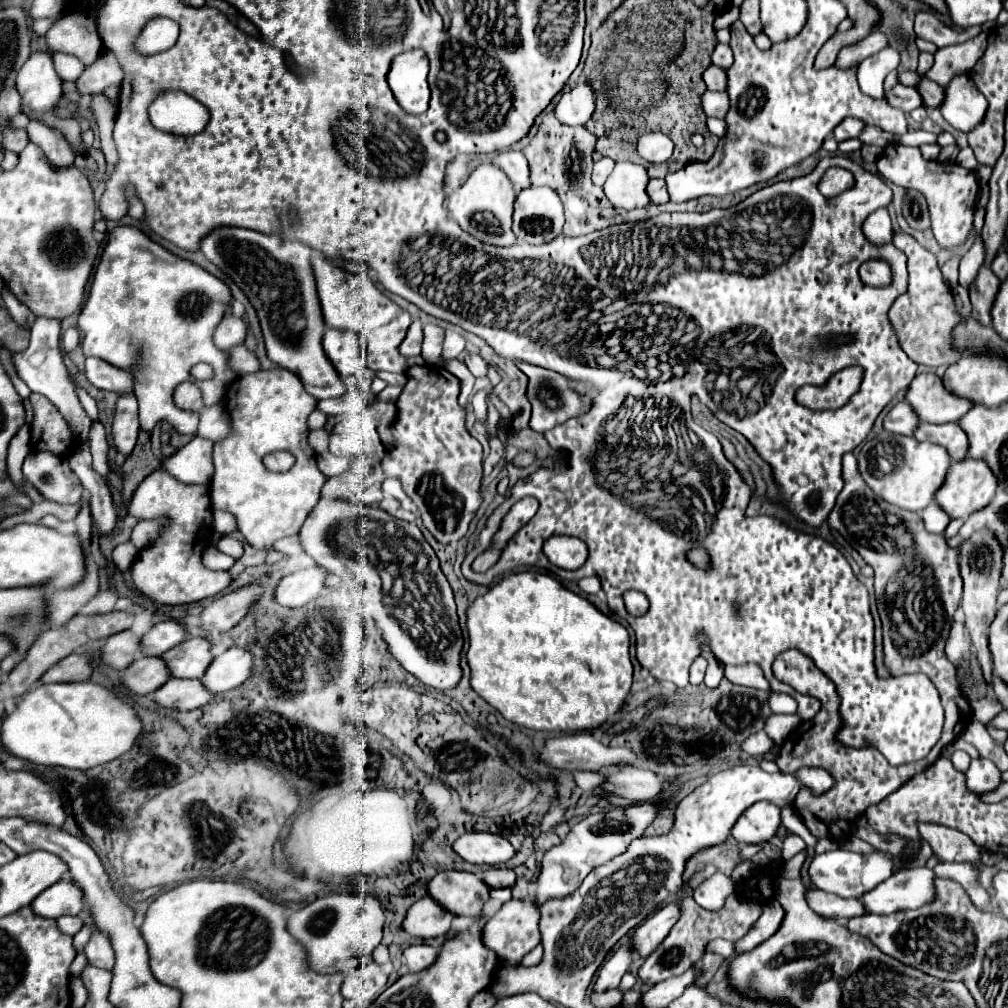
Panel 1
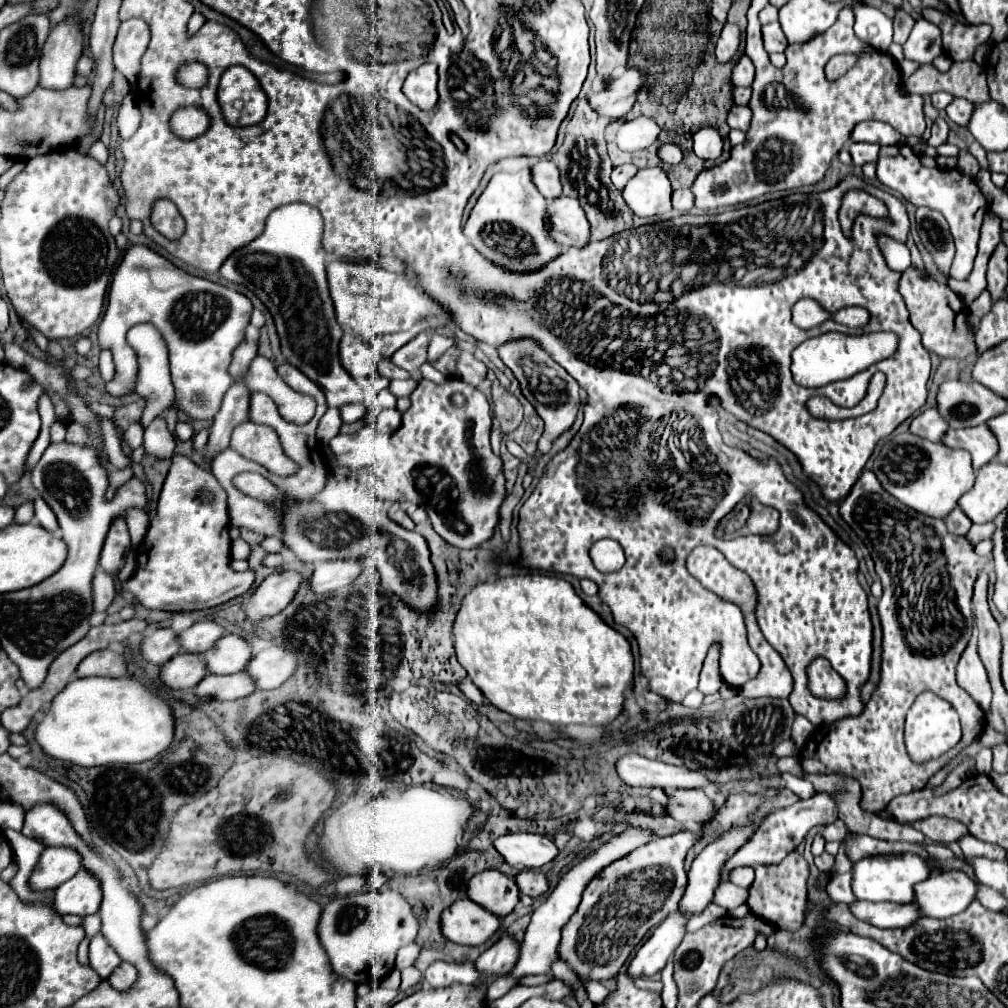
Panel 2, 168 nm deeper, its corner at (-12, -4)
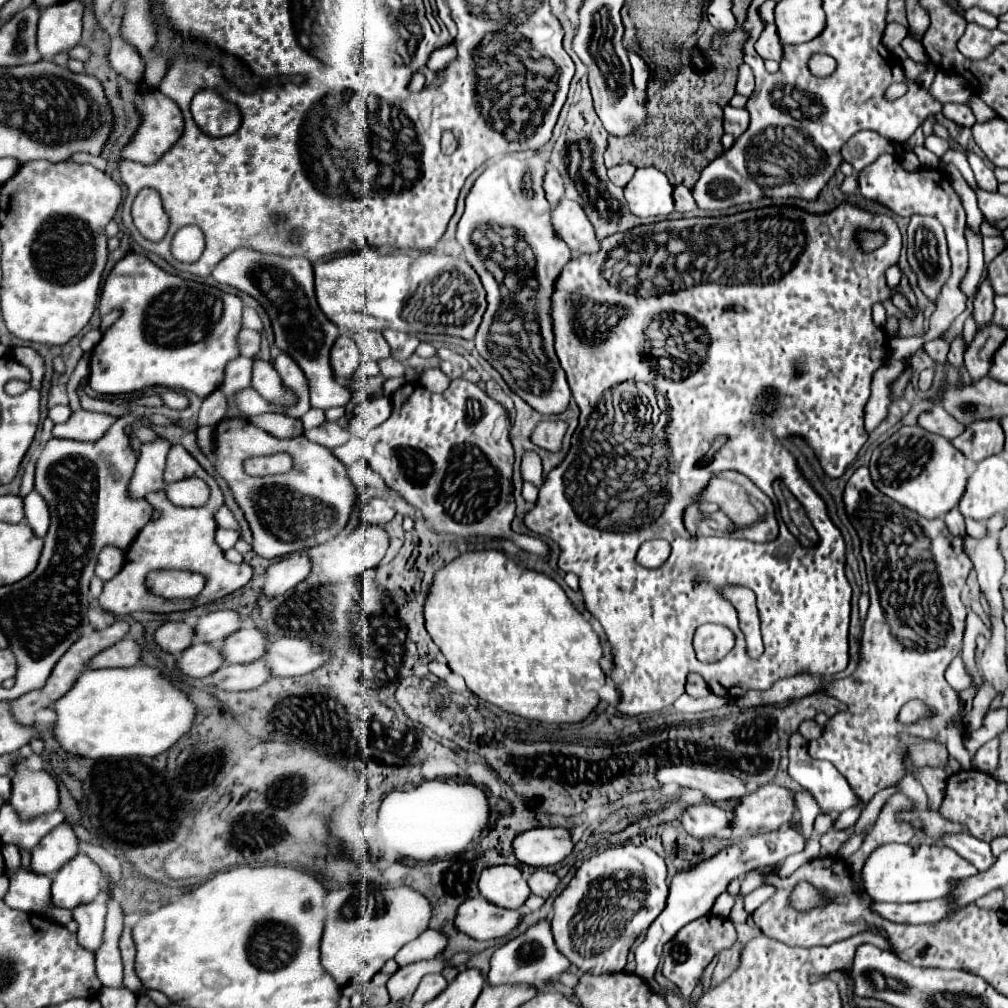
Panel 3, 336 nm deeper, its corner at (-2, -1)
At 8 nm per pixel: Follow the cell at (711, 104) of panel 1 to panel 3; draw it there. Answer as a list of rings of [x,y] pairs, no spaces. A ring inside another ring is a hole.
[[[732,105],[724,107],[724,131],[740,137],[748,129],[748,111],[746,109],[736,109]]]

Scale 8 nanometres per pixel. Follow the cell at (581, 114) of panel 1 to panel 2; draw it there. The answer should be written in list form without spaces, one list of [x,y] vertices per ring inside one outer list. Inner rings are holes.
[[[628,68],[616,74],[616,78],[608,82],[608,86],[602,86],[598,92],[590,92],[588,98],[596,112],[614,118],[624,118],[632,110],[644,84],[646,74],[640,68]]]

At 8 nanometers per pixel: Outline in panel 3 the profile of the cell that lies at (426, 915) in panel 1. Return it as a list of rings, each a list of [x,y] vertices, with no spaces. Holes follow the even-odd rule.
[[[474,897],[466,899],[466,903],[458,907],[454,927],[458,927],[458,931],[466,933],[472,939],[488,941],[510,933],[516,927],[518,919],[520,919],[518,911],[496,907],[482,897]]]

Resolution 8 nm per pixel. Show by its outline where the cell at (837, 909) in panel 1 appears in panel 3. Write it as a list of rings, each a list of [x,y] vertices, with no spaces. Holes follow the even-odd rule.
[[[934,899],[926,903],[872,903],[870,911],[892,923],[936,923],[952,909],[948,899]]]

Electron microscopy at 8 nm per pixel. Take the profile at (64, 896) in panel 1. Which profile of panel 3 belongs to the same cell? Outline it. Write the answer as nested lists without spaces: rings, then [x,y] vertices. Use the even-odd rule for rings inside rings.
[[[84,853],[68,861],[52,881],[52,903],[56,907],[74,909],[94,901],[100,893],[100,867]]]

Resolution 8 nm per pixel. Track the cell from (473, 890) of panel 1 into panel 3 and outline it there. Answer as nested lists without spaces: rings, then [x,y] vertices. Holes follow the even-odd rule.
[[[514,865],[488,867],[486,871],[482,871],[482,879],[478,881],[478,889],[480,889],[480,895],[484,899],[488,899],[490,903],[494,903],[498,907],[506,907],[506,909],[520,907],[526,901],[526,897],[530,895],[530,889],[528,889],[526,879],[522,877],[522,871],[518,867],[514,867]]]

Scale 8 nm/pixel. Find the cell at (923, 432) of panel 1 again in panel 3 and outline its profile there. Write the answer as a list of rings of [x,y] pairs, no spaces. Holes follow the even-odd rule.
[[[986,419],[970,423],[962,435],[952,439],[952,445],[958,447],[972,463],[980,463],[1004,449],[1004,433],[998,419]]]

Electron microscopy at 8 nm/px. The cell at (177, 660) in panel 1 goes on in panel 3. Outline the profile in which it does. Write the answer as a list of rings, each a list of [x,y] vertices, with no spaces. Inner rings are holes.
[[[240,629],[234,635],[228,635],[222,645],[224,663],[252,663],[264,655],[266,635],[260,629]]]

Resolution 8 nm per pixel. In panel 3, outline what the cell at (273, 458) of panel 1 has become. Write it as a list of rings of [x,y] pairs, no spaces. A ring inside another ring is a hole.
[[[222,419],[216,425],[216,471],[226,479],[230,485],[230,491],[236,497],[236,503],[246,515],[246,521],[250,523],[252,535],[254,535],[254,551],[266,559],[284,557],[296,551],[306,551],[316,545],[322,545],[330,539],[334,539],[346,525],[348,517],[352,517],[354,507],[358,505],[358,491],[346,471],[346,467],[332,455],[330,449],[310,443],[304,435],[294,439],[276,439],[270,433],[254,427],[250,421],[244,419]],[[280,451],[288,451],[294,457],[294,471],[286,475],[268,475],[268,477],[250,477],[244,473],[242,463],[250,457],[264,457],[274,455]]]

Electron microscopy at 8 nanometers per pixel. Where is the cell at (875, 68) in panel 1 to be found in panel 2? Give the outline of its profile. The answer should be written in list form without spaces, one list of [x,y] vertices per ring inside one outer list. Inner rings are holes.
[[[926,18],[916,20],[916,24],[904,44],[904,56],[914,62],[928,64],[940,54],[942,54],[940,28],[932,22],[928,22]]]

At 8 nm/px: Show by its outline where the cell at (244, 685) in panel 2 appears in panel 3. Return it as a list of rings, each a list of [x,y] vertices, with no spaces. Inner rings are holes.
[[[258,659],[246,665],[222,665],[214,675],[210,675],[210,681],[222,691],[248,691],[260,687],[268,677],[266,663]]]

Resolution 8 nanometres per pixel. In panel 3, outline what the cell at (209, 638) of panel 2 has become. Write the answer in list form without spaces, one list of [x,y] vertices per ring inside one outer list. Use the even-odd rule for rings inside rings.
[[[214,611],[204,615],[194,627],[194,641],[220,645],[230,633],[240,629],[240,617],[234,611]]]

